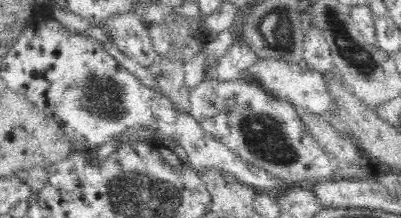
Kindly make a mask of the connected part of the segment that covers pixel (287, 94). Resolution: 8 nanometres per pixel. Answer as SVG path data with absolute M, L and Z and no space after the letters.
M259 58L254 64L247 66L238 79L243 79L245 83L253 84L260 90L264 90L264 93L272 99L304 108L306 112L328 110L328 104L332 104L330 110L334 109L334 98L328 90L325 90L325 81L320 78L320 74L302 70L300 66L288 66L286 62Z

